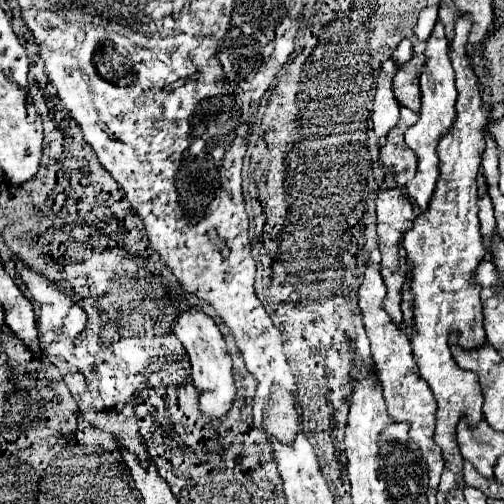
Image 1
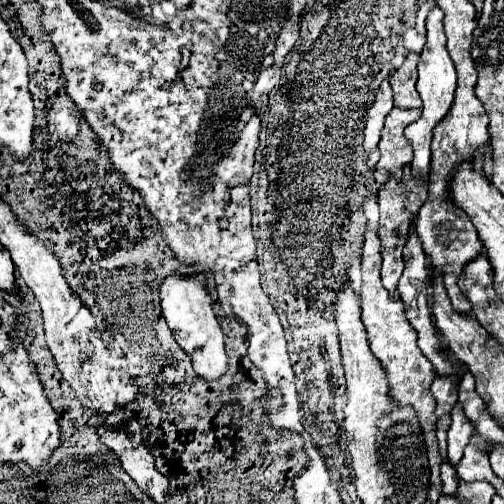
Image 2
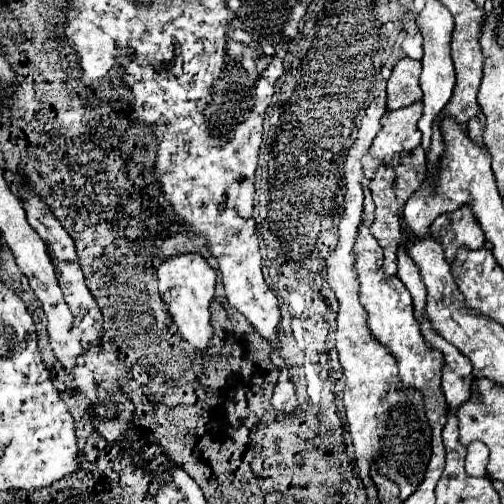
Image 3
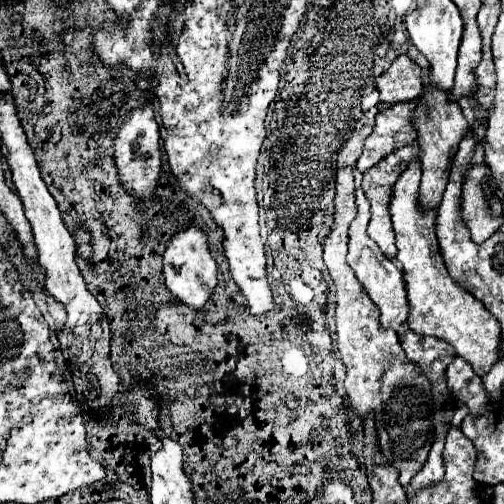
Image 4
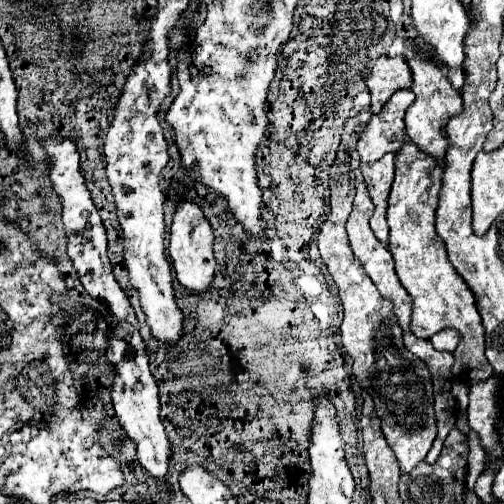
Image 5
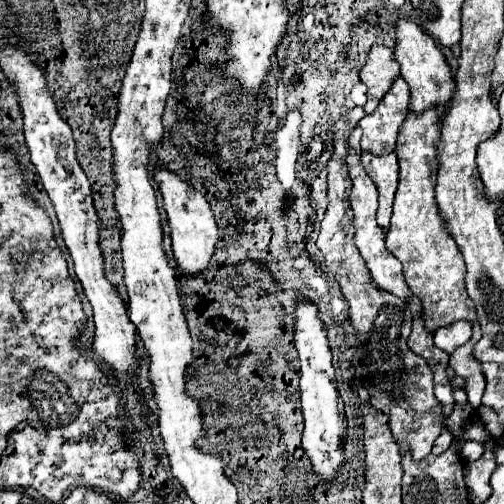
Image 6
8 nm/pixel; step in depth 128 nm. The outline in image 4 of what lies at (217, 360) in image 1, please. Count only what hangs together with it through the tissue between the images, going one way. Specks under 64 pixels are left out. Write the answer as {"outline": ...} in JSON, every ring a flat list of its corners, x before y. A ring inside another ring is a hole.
{"outline":[[186,228,174,236,164,252,164,278,166,288,174,296,176,302,192,308,202,310,208,298,216,288,216,262,208,250,206,236,198,228]]}

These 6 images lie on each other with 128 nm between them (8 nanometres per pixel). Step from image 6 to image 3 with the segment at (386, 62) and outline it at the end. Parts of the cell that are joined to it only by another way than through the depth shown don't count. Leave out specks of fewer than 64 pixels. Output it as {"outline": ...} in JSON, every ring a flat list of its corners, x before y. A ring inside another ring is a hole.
{"outline":[[402,58,396,62,386,86,388,110,398,110,410,106,412,102,422,100,422,90,418,86,420,72,422,72,422,64,418,60]]}

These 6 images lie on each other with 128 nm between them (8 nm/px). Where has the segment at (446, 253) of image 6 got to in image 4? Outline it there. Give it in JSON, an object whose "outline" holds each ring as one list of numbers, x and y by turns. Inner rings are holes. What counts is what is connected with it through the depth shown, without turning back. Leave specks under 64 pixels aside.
{"outline":[[412,162,408,170,398,178,390,202,390,216,398,248,396,260,402,264,410,302,408,324,418,334,436,336,450,342,456,354,468,360,468,364,472,364,478,376,484,376,502,356,500,324,472,294,464,292,464,288,454,284,454,280,450,278,442,260,442,252,438,248,436,212,420,212,416,208,420,176,420,162]]}

